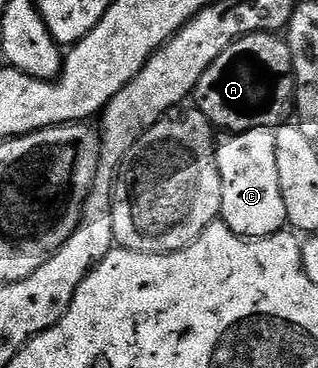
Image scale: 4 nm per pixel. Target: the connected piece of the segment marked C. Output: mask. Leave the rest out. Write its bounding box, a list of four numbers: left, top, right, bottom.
[215,129,287,239]

